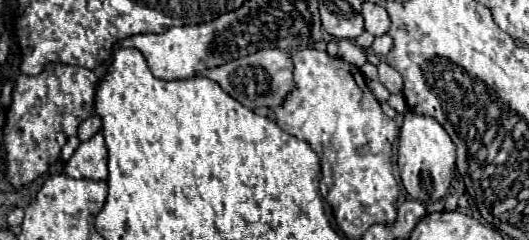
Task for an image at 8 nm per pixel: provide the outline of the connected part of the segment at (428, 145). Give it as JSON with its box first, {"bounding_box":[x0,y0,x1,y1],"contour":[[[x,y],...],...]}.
{"bounding_box":[398,111,456,203],"contour":[[[408,111],[404,115],[398,141],[398,169],[402,185],[408,191],[408,195],[422,203],[434,203],[442,199],[448,193],[454,163],[456,163],[456,145],[452,143],[444,127],[434,117]]]}

